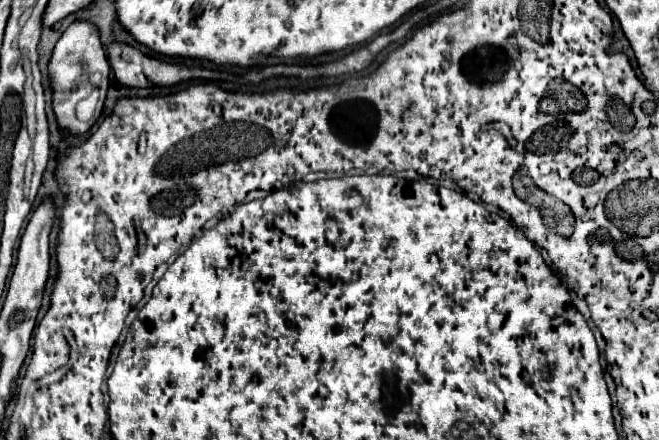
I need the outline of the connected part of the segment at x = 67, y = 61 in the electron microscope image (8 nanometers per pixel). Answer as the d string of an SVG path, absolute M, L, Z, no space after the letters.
M76 20L58 40L50 60L50 82L54 88L54 112L64 132L84 134L102 114L102 104L108 90L110 64L106 60L100 30L90 20Z

